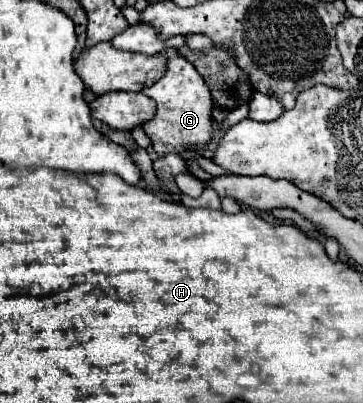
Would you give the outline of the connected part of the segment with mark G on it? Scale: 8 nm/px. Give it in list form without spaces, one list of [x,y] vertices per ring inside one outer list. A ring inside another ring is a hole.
[[[162,50],[160,52],[166,58],[166,72],[164,76],[152,84],[146,86],[142,92],[150,96],[156,104],[156,116],[150,122],[144,122],[142,128],[152,140],[154,150],[164,156],[168,152],[180,152],[188,148],[190,144],[206,144],[212,138],[212,96],[208,86],[204,84],[204,78],[196,72],[196,68],[176,50]]]

